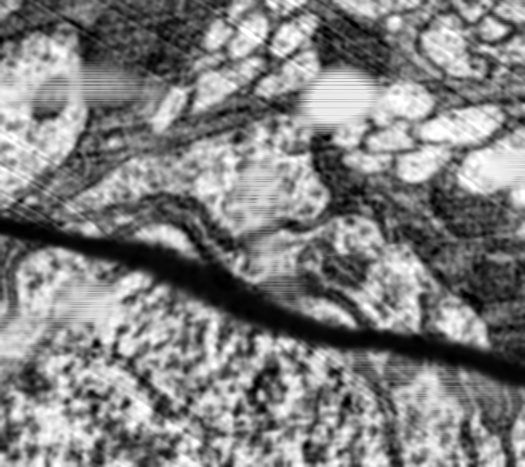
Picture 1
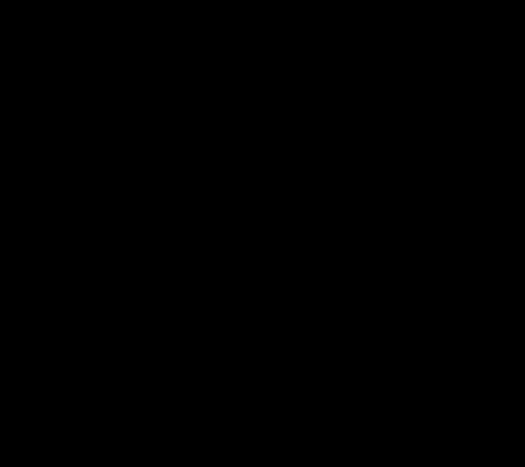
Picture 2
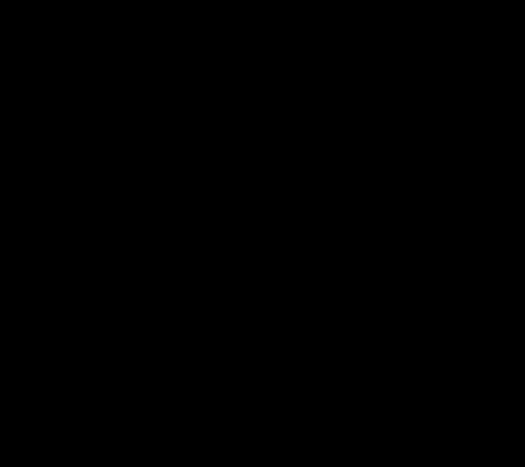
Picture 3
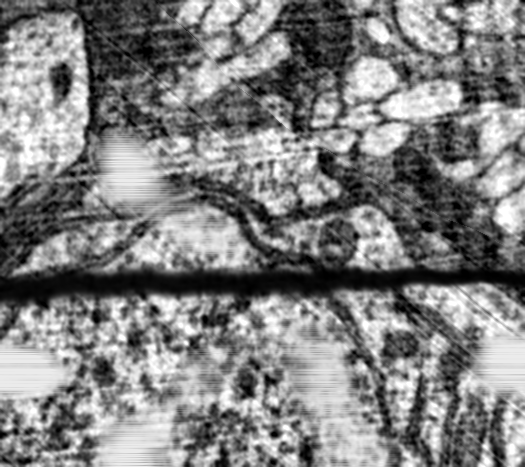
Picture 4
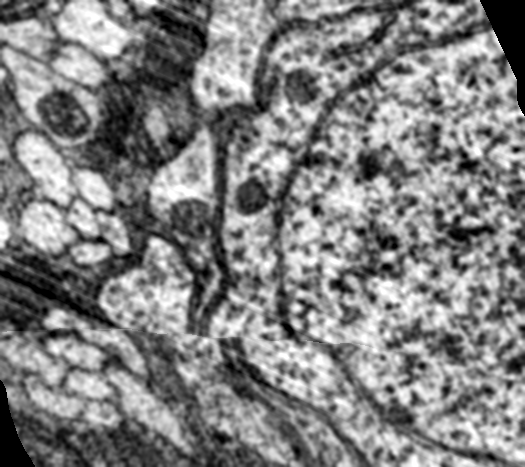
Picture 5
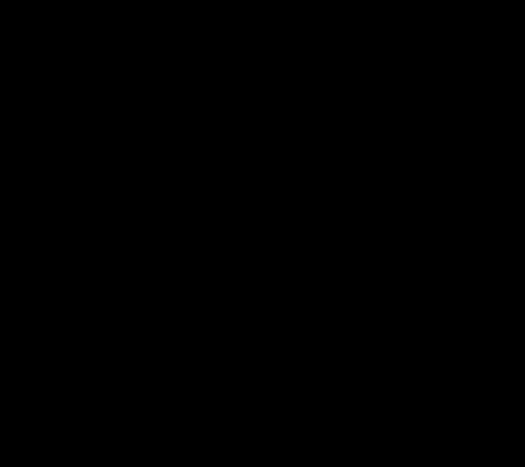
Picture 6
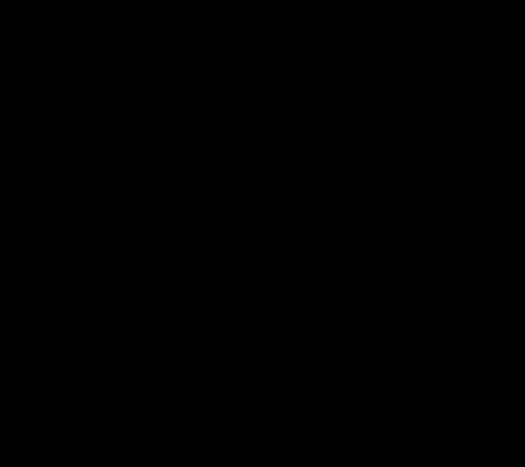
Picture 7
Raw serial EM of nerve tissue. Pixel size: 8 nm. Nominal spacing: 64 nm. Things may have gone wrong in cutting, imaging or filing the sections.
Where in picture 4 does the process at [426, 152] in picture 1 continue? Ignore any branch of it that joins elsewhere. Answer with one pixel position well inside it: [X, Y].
[381, 141]

